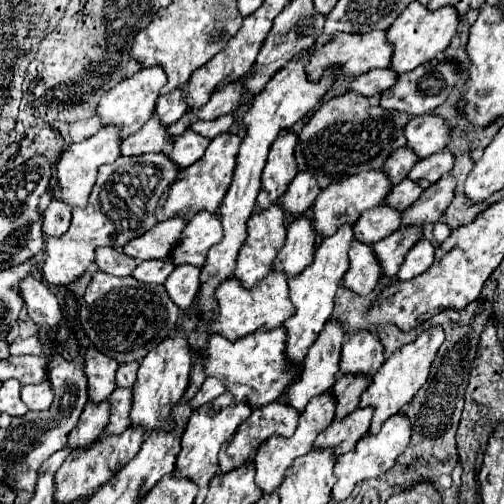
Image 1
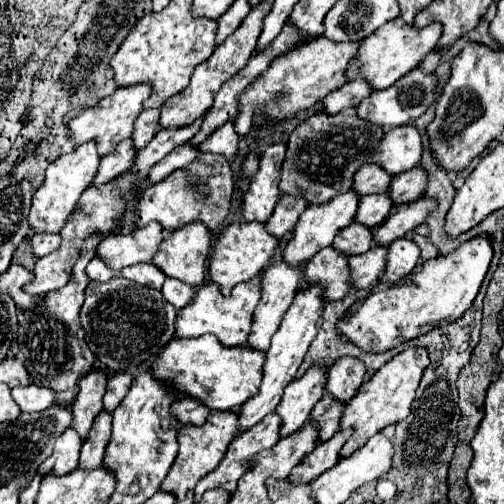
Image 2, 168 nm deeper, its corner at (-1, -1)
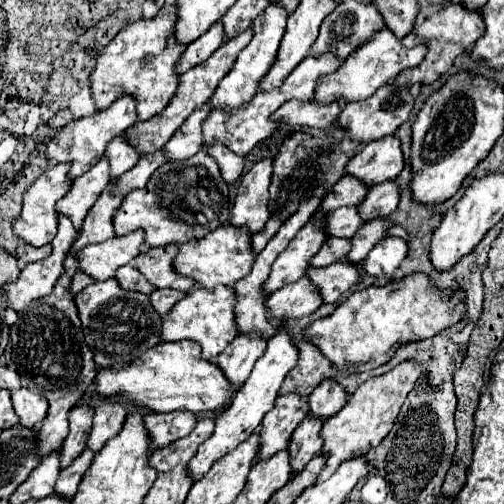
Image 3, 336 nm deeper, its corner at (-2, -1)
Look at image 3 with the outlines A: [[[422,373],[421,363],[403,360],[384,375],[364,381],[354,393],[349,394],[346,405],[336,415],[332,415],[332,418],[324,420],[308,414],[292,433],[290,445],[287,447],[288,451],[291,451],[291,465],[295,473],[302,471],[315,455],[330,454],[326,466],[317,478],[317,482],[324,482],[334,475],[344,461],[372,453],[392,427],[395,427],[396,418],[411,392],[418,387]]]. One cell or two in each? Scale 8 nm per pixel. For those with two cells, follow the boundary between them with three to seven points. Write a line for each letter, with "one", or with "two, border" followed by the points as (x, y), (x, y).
A: two, border (325, 420), (319, 431), (322, 440), (321, 453)

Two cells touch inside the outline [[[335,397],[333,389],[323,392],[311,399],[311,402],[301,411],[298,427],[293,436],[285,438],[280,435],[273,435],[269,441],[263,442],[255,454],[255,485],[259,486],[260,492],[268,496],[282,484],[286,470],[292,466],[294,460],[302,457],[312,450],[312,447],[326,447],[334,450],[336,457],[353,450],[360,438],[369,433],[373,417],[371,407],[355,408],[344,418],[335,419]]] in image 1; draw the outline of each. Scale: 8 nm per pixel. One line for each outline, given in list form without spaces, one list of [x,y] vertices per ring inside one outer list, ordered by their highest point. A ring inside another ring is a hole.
[[[330,389],[318,395],[318,397],[312,398],[311,402],[301,411],[298,427],[293,436],[285,438],[280,435],[273,435],[269,438],[269,441],[265,441],[260,445],[253,458],[255,463],[255,485],[259,486],[260,492],[264,496],[277,491],[285,478],[286,470],[292,466],[294,460],[312,450],[318,435],[335,420],[335,410],[334,391]]]
[[[359,407],[344,418],[333,420],[330,426],[318,435],[314,447],[333,449],[336,457],[353,450],[358,440],[369,433],[373,414],[371,407]]]

